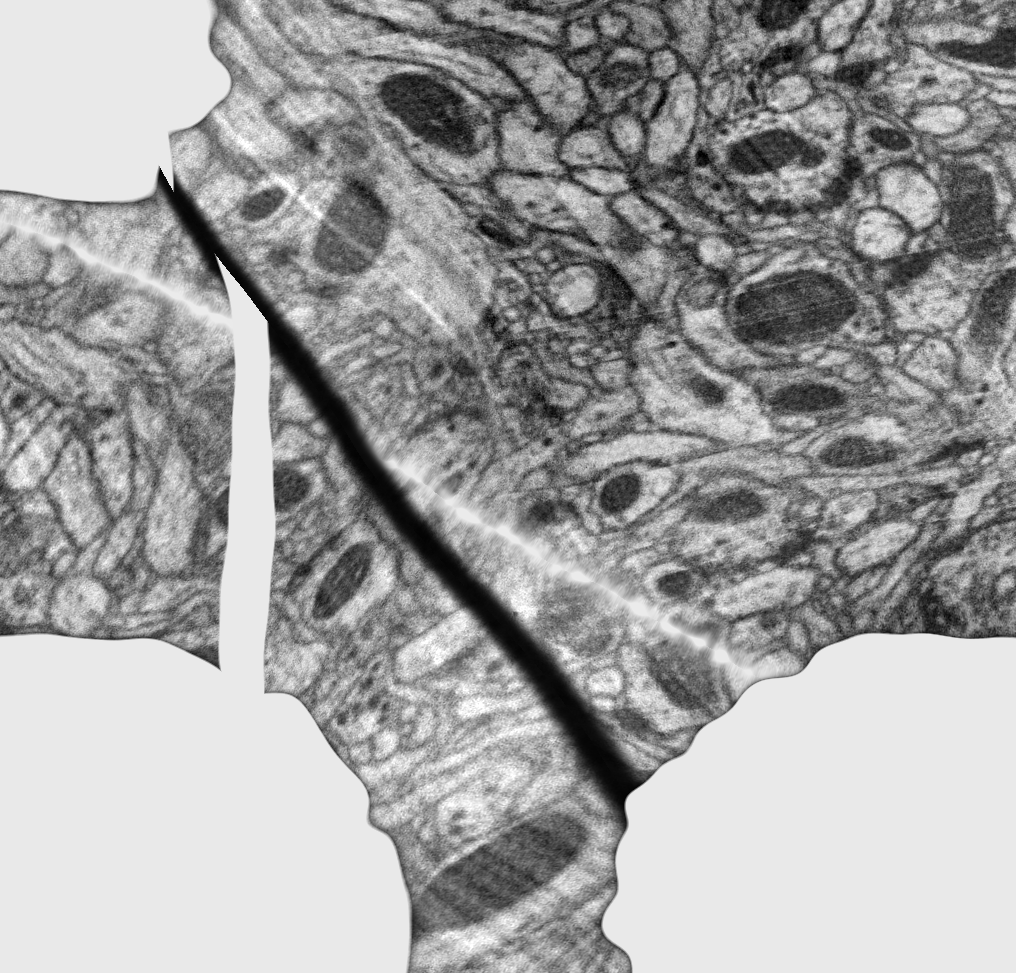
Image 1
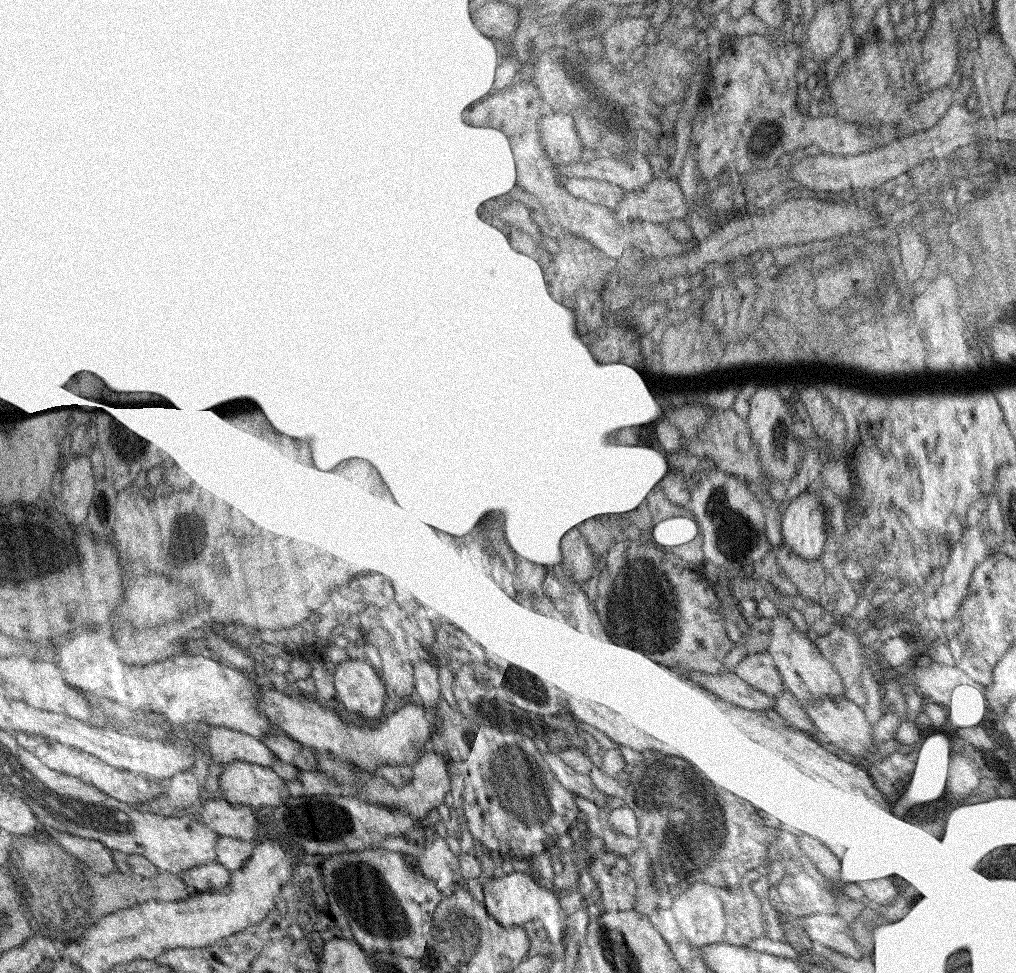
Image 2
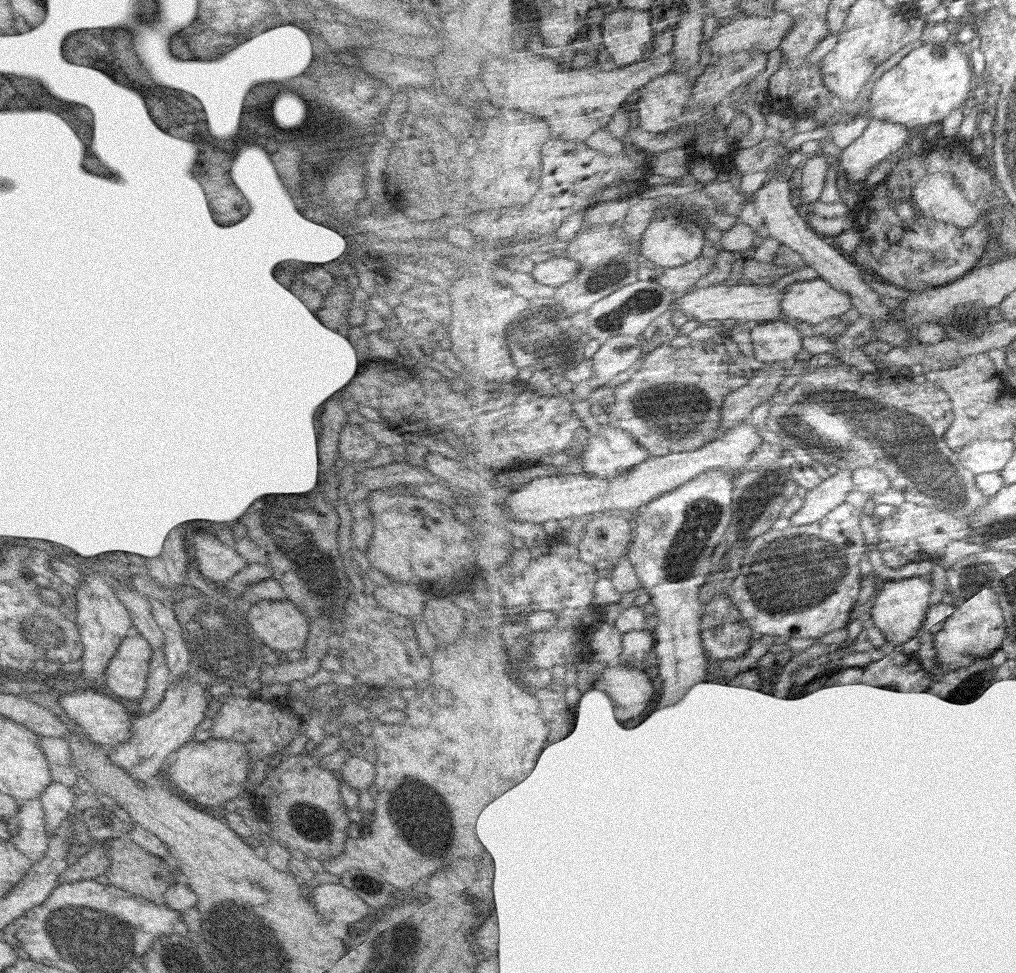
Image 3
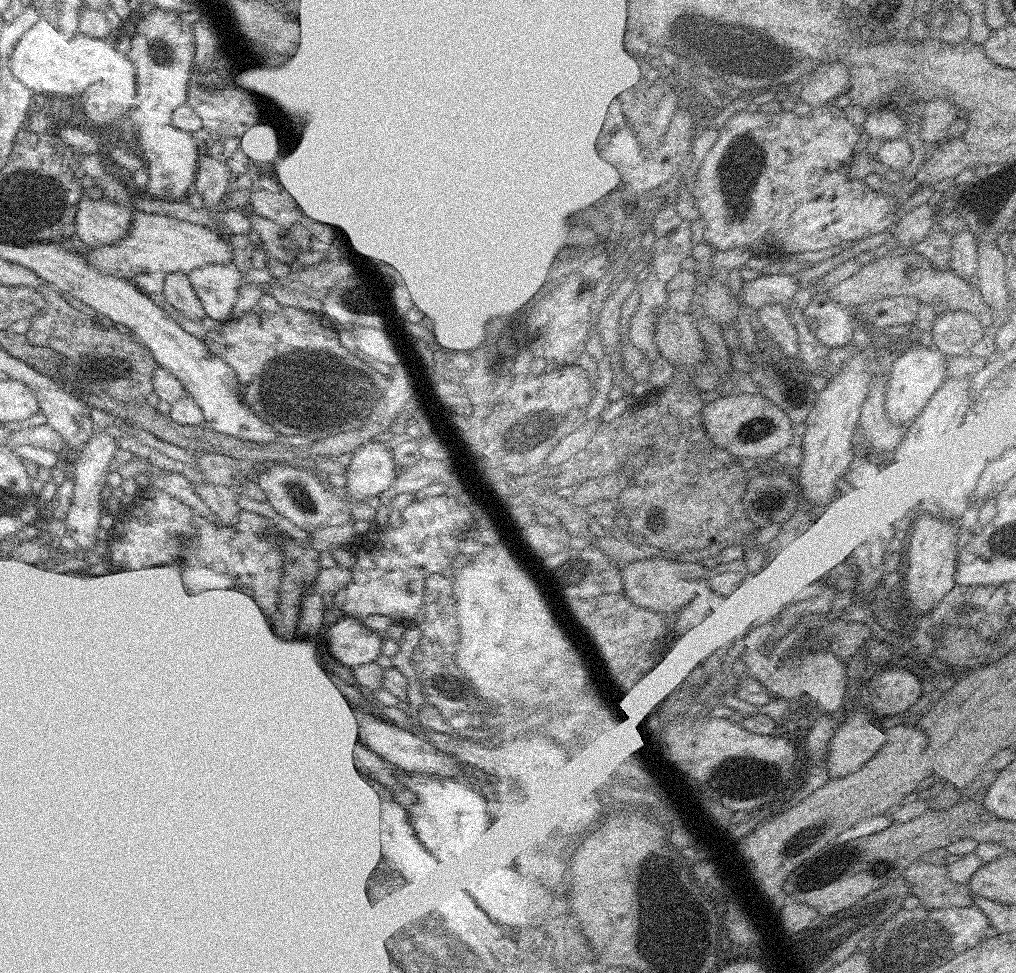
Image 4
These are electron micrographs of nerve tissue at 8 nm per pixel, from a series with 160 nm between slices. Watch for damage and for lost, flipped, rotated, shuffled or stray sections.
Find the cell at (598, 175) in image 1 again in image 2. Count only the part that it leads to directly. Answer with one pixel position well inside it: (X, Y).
(227, 747)

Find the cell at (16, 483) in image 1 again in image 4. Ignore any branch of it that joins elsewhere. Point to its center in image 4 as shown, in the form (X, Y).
(862, 735)

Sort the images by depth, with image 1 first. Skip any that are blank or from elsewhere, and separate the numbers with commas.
1, 3, 2, 4

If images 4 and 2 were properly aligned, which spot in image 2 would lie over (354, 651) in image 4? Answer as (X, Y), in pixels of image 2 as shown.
(353, 700)

